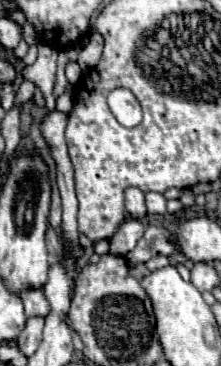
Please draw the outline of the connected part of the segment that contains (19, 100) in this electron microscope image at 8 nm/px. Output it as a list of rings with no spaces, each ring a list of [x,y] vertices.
[[[22,81],[22,85],[16,89],[16,105],[22,105],[22,103],[30,101],[34,91],[36,91],[36,87],[30,81]]]

